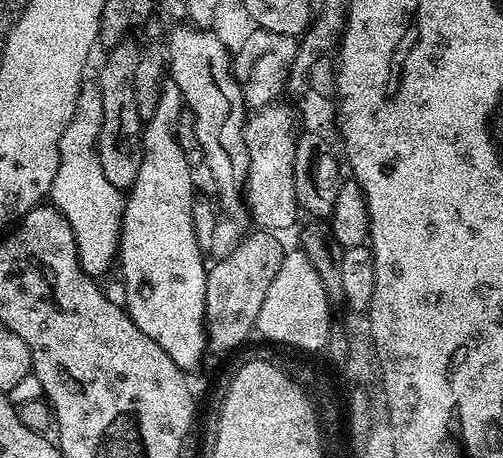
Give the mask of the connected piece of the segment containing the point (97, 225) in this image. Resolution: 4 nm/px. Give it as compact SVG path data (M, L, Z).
M82 85L75 104L75 116L71 116L71 124L63 128L63 136L59 140L59 168L48 193L52 205L65 217L67 224L71 224L83 272L94 276L107 273L109 261L118 257L126 199L126 195L115 188L107 176L103 176L103 168L99 164L97 137L102 124L103 100L96 85Z

